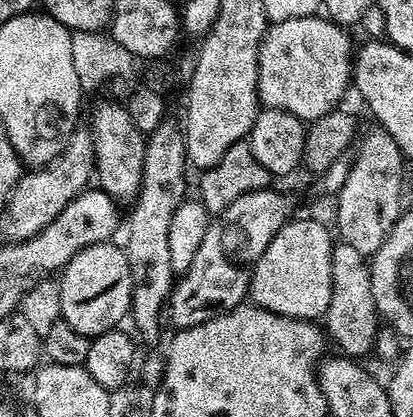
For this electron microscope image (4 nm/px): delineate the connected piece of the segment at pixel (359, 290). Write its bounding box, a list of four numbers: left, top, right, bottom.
[326,242,378,358]

